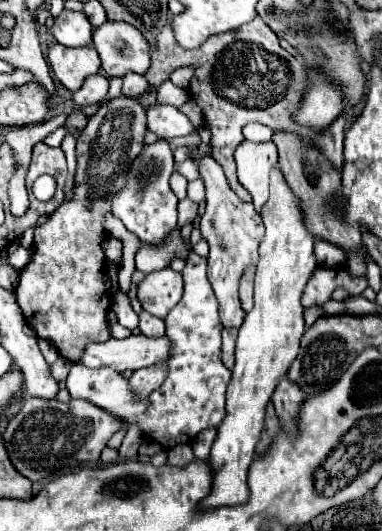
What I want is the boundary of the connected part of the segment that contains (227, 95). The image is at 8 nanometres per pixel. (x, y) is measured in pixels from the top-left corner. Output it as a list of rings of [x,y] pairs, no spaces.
[[[258,16],[252,22],[242,24],[238,30],[210,36],[206,44],[194,50],[182,48],[172,36],[170,24],[166,24],[158,36],[158,48],[152,52],[152,66],[144,76],[154,88],[158,88],[180,66],[196,66],[196,74],[190,80],[190,96],[202,108],[204,122],[212,128],[212,156],[224,168],[228,184],[240,200],[250,202],[250,194],[234,176],[234,148],[244,140],[242,128],[248,122],[260,122],[272,130],[292,130],[304,138],[310,138],[340,170],[344,160],[344,112],[340,112],[334,124],[320,132],[312,132],[298,122],[294,124],[292,116],[296,114],[306,92],[306,66],[278,44],[278,36]]]

